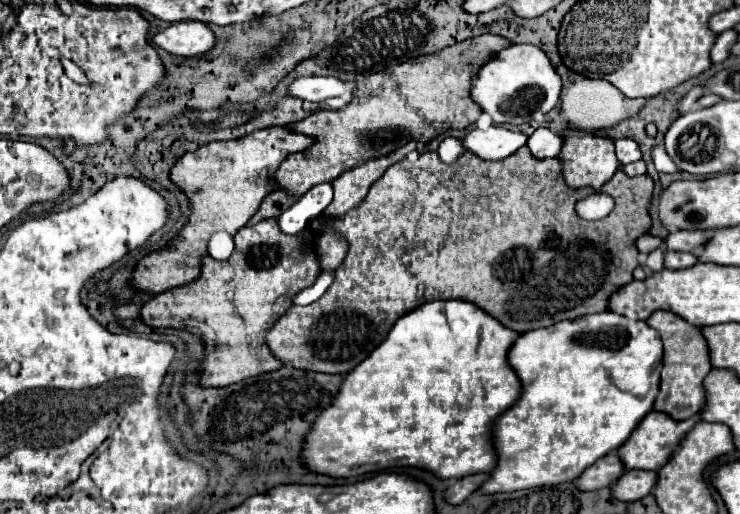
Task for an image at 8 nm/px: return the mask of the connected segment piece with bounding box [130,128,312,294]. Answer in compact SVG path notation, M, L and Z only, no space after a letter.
M264 128L264 130L254 130L252 134L246 134L238 140L228 140L228 142L210 142L206 146L200 146L196 152L188 152L178 162L170 168L170 180L186 194L190 202L190 218L188 224L180 230L180 234L172 240L172 244L156 254L144 256L132 270L132 288L138 292L148 292L148 294L160 294L164 290L184 286L186 282L192 282L194 278L200 276L200 258L206 254L206 244L214 232L228 232L236 234L242 226L248 224L248 220L254 216L258 210L262 198L270 192L272 180L270 174L276 172L280 162L292 154L306 150L312 144L312 138L296 132L288 132L286 128Z

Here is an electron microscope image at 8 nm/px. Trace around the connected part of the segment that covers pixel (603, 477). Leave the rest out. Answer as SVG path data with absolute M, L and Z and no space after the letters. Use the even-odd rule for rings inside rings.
M610 452L606 456L602 456L600 460L596 460L592 466L588 466L576 480L574 486L582 492L590 492L590 490L600 490L600 488L608 488L610 484L614 484L614 480L618 480L618 476L624 472L624 466L618 458L616 452Z

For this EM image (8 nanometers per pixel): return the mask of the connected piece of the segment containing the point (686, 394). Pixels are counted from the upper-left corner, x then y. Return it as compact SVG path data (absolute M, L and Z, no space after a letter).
M658 310L654 312L646 324L654 328L660 334L660 340L664 344L664 360L662 360L662 372L660 372L660 392L654 400L652 410L668 414L672 420L688 420L694 414L700 412L704 404L704 388L700 388L704 376L712 370L708 364L708 348L704 344L704 338L700 336L700 328L688 326L686 320L680 320L678 316L672 316L672 312Z

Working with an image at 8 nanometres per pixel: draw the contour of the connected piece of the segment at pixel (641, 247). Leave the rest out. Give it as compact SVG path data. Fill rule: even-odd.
M642 234L642 236L636 240L636 248L638 248L638 252L642 252L642 254L648 254L648 252L660 248L660 246L662 246L662 240L656 238L656 236L650 236L650 234Z

